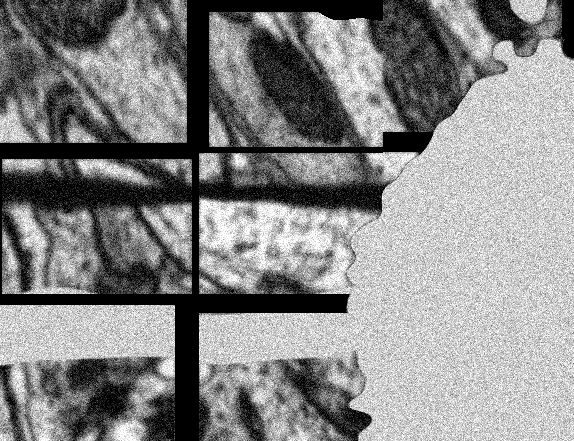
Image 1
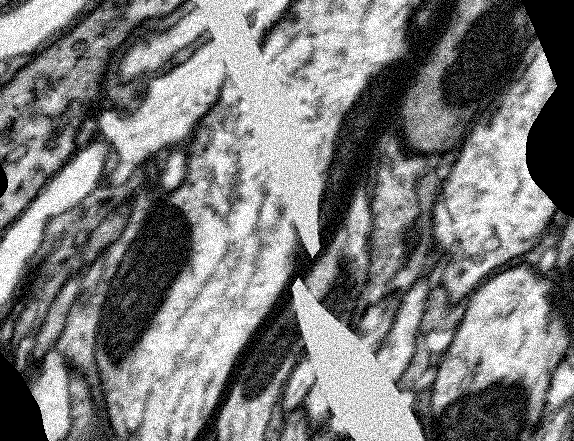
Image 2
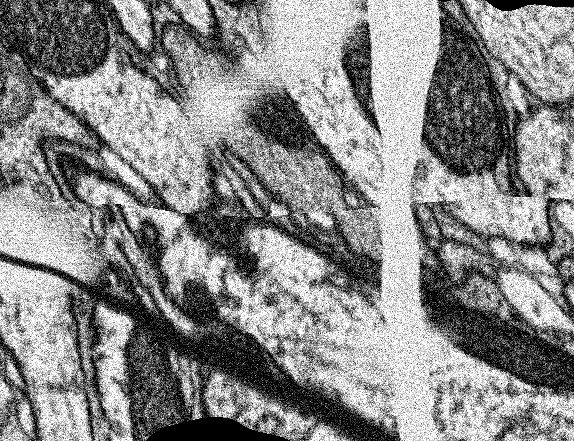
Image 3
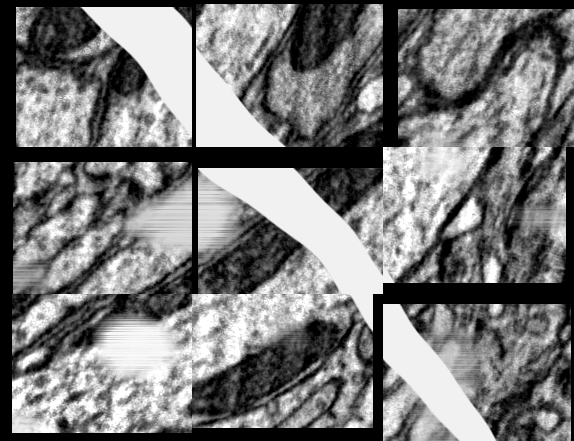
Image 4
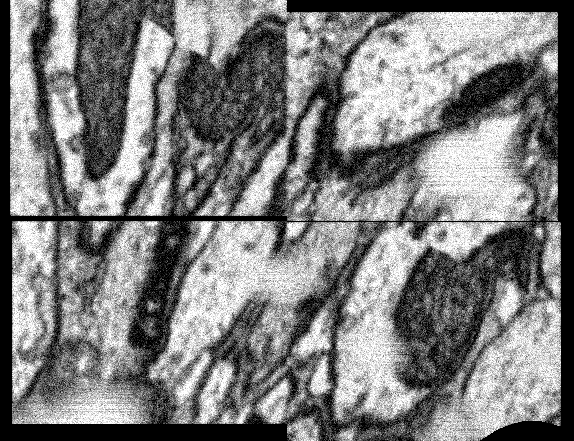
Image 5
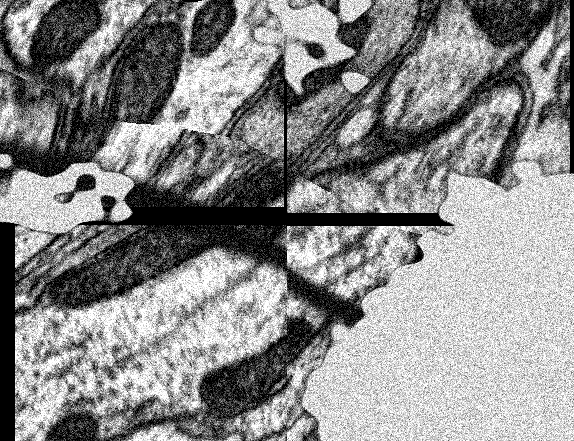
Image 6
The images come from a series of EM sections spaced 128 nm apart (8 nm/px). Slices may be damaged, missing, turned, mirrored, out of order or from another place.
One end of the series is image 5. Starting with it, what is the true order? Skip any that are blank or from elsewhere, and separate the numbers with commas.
5, 3, 1, 6, 4, 2

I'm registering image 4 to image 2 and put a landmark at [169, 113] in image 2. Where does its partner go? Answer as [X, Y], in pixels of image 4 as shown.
[464, 256]

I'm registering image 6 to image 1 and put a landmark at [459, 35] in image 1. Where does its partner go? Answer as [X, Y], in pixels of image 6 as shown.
[91, 63]

